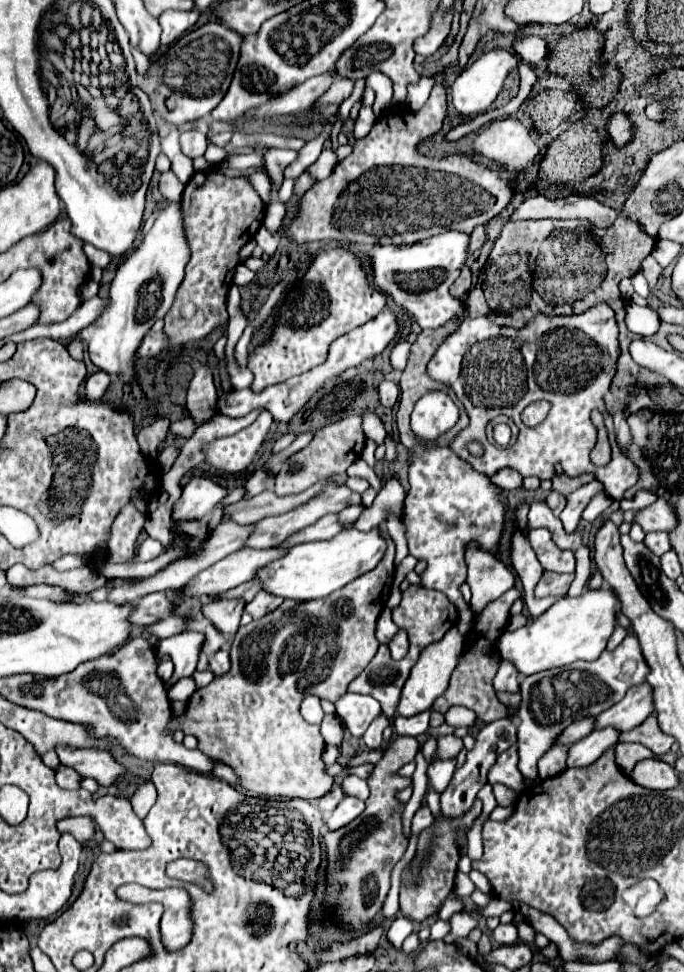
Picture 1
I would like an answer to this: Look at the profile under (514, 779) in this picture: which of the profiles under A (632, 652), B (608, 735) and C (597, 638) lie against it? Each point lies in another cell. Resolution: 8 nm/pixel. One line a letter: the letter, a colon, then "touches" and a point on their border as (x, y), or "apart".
A: touches (517, 763)
B: apart
C: apart

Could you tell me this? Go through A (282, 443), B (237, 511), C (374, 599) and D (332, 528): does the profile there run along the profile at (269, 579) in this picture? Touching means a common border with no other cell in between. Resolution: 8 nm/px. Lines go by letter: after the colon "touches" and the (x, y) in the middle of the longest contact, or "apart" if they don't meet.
A: apart
B: apart
C: touches (353, 580)
D: touches (317, 540)

